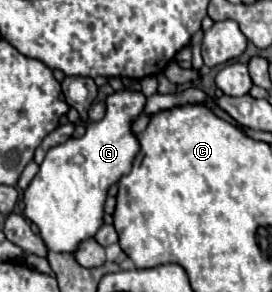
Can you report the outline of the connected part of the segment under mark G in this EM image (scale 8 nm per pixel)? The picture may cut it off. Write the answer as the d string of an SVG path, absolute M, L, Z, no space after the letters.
M118 91L118 93L112 93L106 99L106 103L108 103L108 111L106 111L104 119L98 123L88 123L86 133L80 139L70 137L66 143L60 143L60 145L48 149L48 153L40 165L40 171L36 173L36 177L24 191L24 203L26 203L24 215L26 215L26 219L30 219L32 223L38 225L40 237L44 239L44 243L48 245L50 251L74 255L82 241L94 237L94 233L104 223L102 221L104 201L106 201L110 185L118 183L126 173L130 173L132 161L140 149L138 139L132 133L132 123L144 113L146 97L136 91Z

